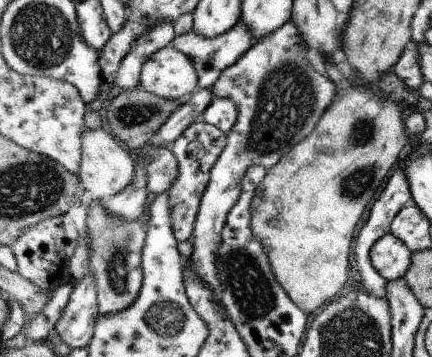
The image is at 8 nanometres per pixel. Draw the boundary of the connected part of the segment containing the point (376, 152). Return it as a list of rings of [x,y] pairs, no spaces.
[[[333,58],[325,60],[327,77],[338,87],[336,101],[324,117],[320,117],[319,124],[307,139],[296,144],[278,164],[267,170],[266,179],[251,202],[252,233],[268,254],[279,284],[307,315],[317,313],[326,301],[336,298],[348,281],[348,255],[354,229],[364,209],[374,199],[374,193],[384,185],[398,155],[406,151],[404,147],[410,143],[400,109],[392,99],[382,99],[364,86],[344,83],[337,61]]]

